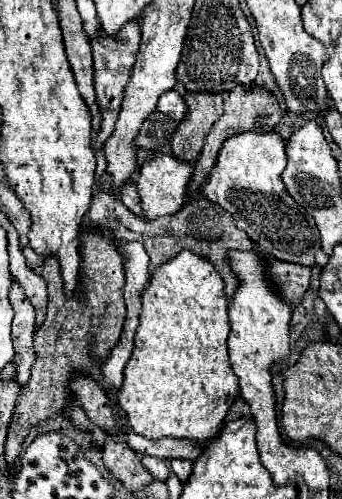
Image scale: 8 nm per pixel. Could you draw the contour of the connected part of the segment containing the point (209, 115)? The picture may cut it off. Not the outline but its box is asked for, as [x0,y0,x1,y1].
[171,93,223,163]

